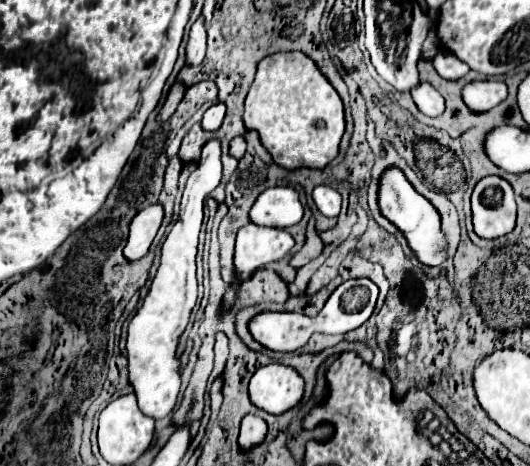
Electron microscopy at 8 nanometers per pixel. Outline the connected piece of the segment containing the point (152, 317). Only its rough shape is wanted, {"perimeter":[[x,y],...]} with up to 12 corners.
{"perimeter":[[204,145],[150,291],[128,325],[144,415],[180,393],[180,337],[196,305],[204,199],[222,179]]}

